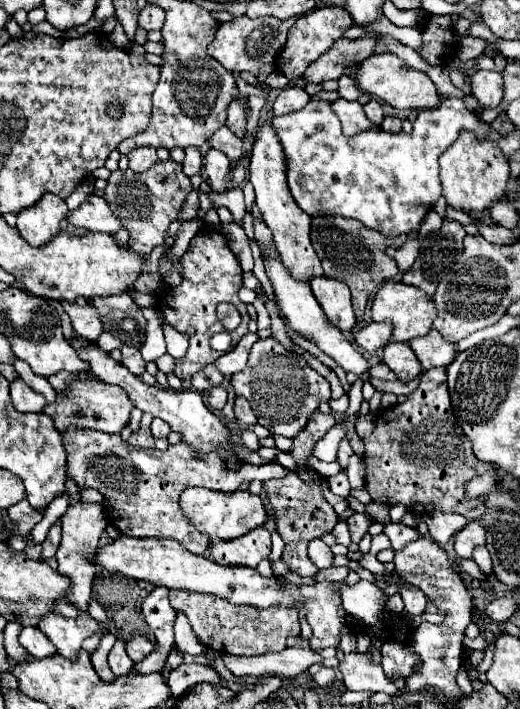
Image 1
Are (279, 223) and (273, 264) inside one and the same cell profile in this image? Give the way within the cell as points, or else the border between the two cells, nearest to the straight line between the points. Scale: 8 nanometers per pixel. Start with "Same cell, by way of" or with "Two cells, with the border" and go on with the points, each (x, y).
Two cells, with the border (263, 219), (266, 226), (269, 226), (272, 231), (276, 250), (286, 270), (289, 270), (289, 273), (295, 279), (298, 279), (298, 282), (309, 283)

